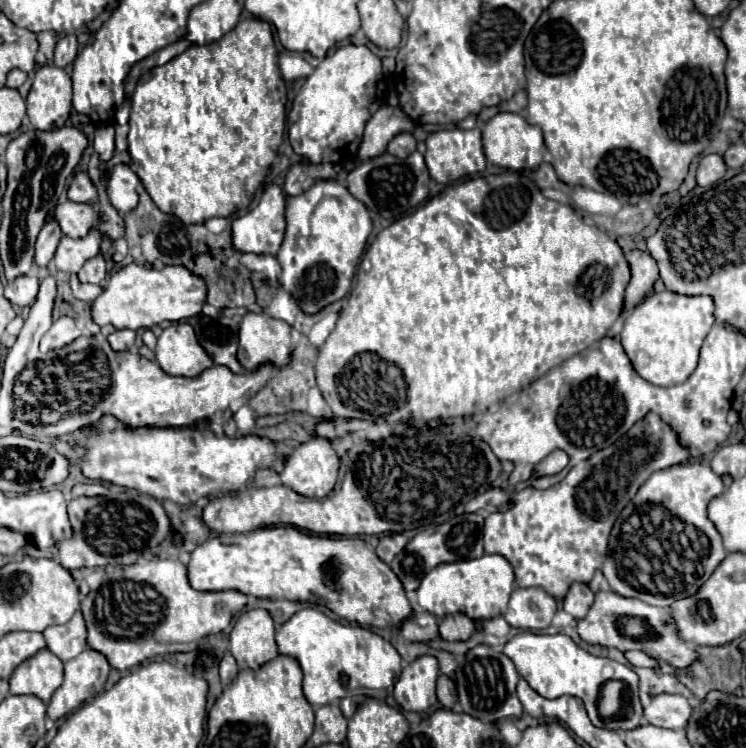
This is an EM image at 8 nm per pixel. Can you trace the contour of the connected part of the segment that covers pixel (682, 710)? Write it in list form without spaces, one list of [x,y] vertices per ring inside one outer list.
[[[658,694],[652,698],[652,704],[644,708],[644,716],[650,724],[672,730],[686,730],[690,712],[690,702],[678,694]]]

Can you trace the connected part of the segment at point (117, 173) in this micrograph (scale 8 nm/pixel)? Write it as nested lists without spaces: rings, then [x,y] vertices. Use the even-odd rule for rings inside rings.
[[[116,164],[116,166],[112,166],[106,188],[108,188],[108,198],[110,198],[112,206],[120,214],[126,214],[126,212],[136,208],[136,204],[138,204],[136,184],[138,182],[140,182],[138,176],[130,170],[128,164]]]

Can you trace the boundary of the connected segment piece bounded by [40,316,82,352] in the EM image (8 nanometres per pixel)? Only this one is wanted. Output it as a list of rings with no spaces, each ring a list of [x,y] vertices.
[[[62,316],[52,324],[52,328],[40,340],[40,350],[42,352],[50,352],[50,350],[64,348],[64,346],[72,344],[80,334],[82,332],[76,328],[74,320],[68,318],[68,316]]]

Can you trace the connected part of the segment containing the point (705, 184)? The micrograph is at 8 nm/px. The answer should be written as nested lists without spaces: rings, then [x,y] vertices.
[[[708,154],[700,160],[698,170],[696,170],[696,182],[702,188],[710,188],[714,186],[722,176],[726,174],[726,164],[722,160],[722,156],[718,154]]]

